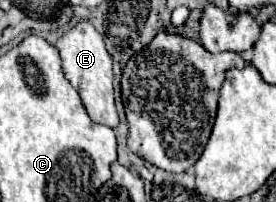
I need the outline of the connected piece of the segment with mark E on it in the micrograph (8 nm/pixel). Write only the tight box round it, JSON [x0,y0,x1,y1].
[56,21,118,127]

